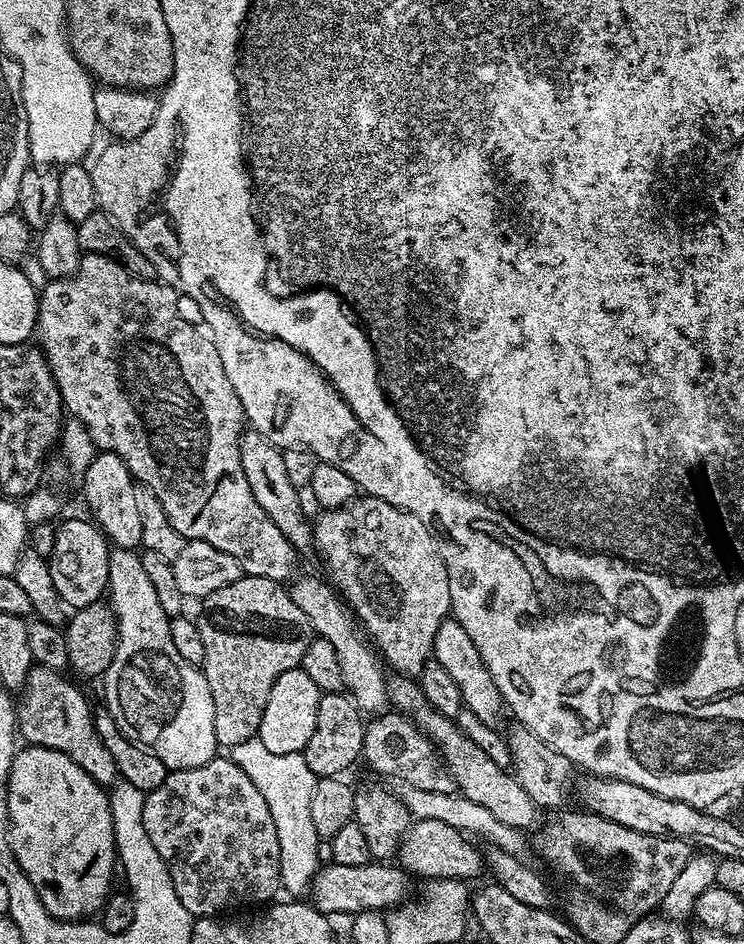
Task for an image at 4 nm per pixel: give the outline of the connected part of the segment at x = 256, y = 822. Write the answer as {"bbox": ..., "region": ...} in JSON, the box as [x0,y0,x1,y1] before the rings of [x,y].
{"bbox":[142,754,281,918],"region":[[[218,754],[210,762],[206,762],[206,766],[169,771],[162,786],[158,786],[153,792],[145,795],[142,806],[142,826],[146,826],[146,835],[150,838],[150,842],[154,842],[154,850],[158,850],[162,862],[166,862],[166,866],[170,870],[170,878],[174,882],[178,902],[182,902],[182,906],[186,906],[186,910],[193,918],[216,918],[227,913],[224,912],[227,908],[244,908],[247,904],[264,906],[277,899],[276,892],[281,891],[280,851],[278,850],[278,830],[274,830],[274,818],[270,818],[270,806],[266,806],[266,798],[262,798],[258,786],[254,786],[254,782],[250,782],[246,770],[239,768],[227,755]]]}

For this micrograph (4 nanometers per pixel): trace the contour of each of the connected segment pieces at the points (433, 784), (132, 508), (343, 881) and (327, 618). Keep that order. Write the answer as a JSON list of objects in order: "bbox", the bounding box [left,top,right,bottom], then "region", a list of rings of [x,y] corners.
[{"bbox":[363,710,457,793],"region":[[[388,710],[367,721],[364,729],[363,763],[368,763],[385,781],[397,780],[397,785],[418,790],[455,793],[457,786],[436,747],[427,740],[417,724],[407,716]]]},{"bbox":[82,451,142,549],"region":[[[97,451],[82,477],[84,500],[88,503],[91,519],[103,532],[109,545],[117,548],[139,549],[142,545],[142,517],[138,515],[138,505],[134,499],[137,481],[132,471],[113,452]]]},{"bbox":[310,862,409,918],"region":[[[369,862],[362,866],[342,866],[341,864],[325,863],[312,879],[310,903],[319,912],[337,918],[343,912],[380,912],[391,910],[407,901],[409,873],[399,866],[388,862]]]},{"bbox":[290,576,389,714],"region":[[[304,576],[301,580],[293,579],[290,591],[294,603],[298,605],[298,610],[302,610],[302,614],[306,614],[306,618],[310,618],[313,633],[319,639],[330,642],[330,646],[334,646],[334,652],[338,654],[343,685],[356,707],[364,714],[383,713],[389,707],[385,665],[381,657],[373,651],[369,641],[358,631],[357,621],[345,606],[337,589],[327,579],[324,580],[319,580],[316,576]]]}]

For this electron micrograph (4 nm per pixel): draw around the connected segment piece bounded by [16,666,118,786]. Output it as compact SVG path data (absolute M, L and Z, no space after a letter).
M33 666L19 696L16 708L18 732L23 739L24 736L28 739L25 741L29 745L58 750L66 754L66 758L74 758L74 762L78 762L78 766L82 766L82 770L86 770L90 778L102 785L117 783L114 757L110 750L106 750L106 746L102 746L102 738L98 738L98 730L92 721L94 708L88 705L87 698L64 674L55 668Z

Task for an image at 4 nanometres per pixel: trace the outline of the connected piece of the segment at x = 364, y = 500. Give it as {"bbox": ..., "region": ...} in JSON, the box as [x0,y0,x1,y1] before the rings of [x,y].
{"bbox":[312,494,452,678],"region":[[[367,494],[351,500],[346,506],[329,508],[321,511],[319,514],[321,516],[318,517],[317,520],[315,517],[314,523],[312,524],[312,539],[314,541],[315,551],[320,551],[321,554],[324,555],[325,562],[328,563],[329,574],[327,573],[327,575],[330,577],[331,583],[342,593],[347,607],[354,613],[355,619],[362,625],[363,631],[371,638],[371,641],[375,644],[375,647],[379,650],[383,659],[387,661],[389,665],[392,663],[393,666],[396,667],[393,669],[395,669],[399,675],[411,676],[413,678],[419,677],[422,666],[432,656],[434,634],[438,632],[438,626],[442,624],[452,610],[448,566],[445,557],[440,557],[440,548],[436,545],[436,543],[438,543],[437,537],[434,535],[432,529],[427,528],[414,514],[403,512],[398,506],[390,506],[390,502],[386,502],[382,498],[374,498]]]}

